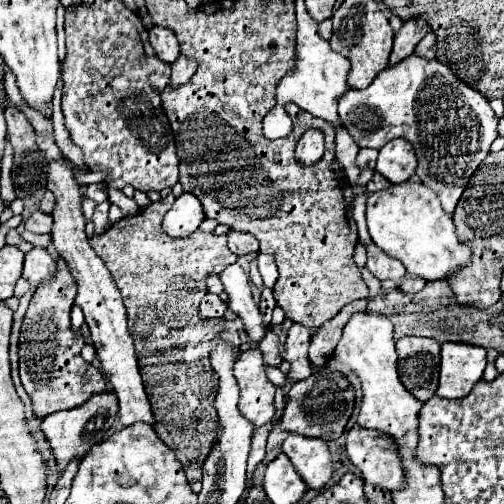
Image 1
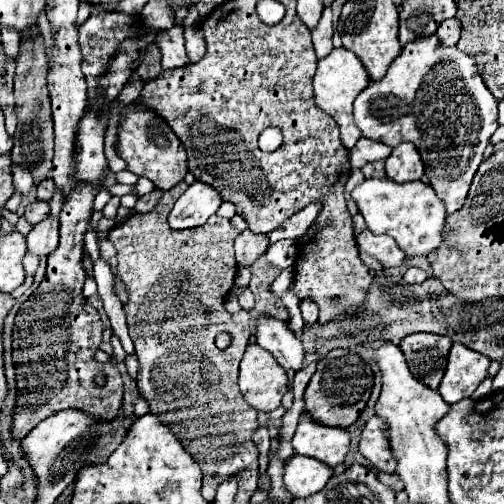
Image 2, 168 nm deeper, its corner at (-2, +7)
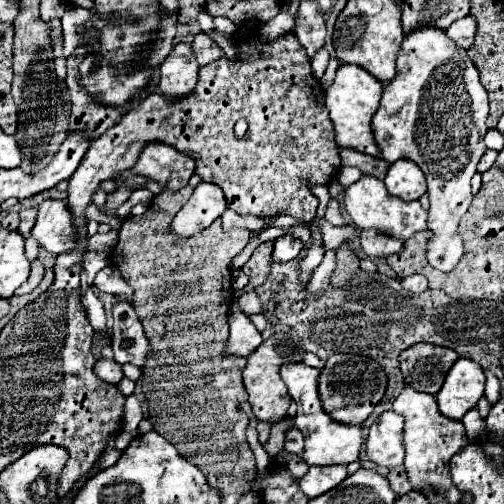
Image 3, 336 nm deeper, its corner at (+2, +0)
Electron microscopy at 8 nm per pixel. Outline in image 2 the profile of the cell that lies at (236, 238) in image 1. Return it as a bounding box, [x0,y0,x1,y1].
[234,231,270,267]

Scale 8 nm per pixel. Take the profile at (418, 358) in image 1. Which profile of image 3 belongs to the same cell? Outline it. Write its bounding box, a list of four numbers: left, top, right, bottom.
[400,344,458,394]

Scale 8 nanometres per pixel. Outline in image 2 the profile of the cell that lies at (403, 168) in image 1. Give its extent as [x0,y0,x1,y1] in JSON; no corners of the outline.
[386,143,424,183]

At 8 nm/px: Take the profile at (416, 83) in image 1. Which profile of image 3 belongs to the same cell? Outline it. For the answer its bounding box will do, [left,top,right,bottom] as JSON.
[372,28,488,270]

